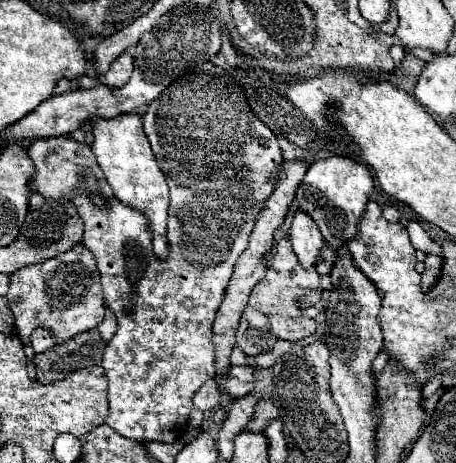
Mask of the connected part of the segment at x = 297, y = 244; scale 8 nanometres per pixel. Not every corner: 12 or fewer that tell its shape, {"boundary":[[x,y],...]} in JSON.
{"boundary":[[296,211],[290,243],[302,267],[314,267],[324,249],[318,227]]}

